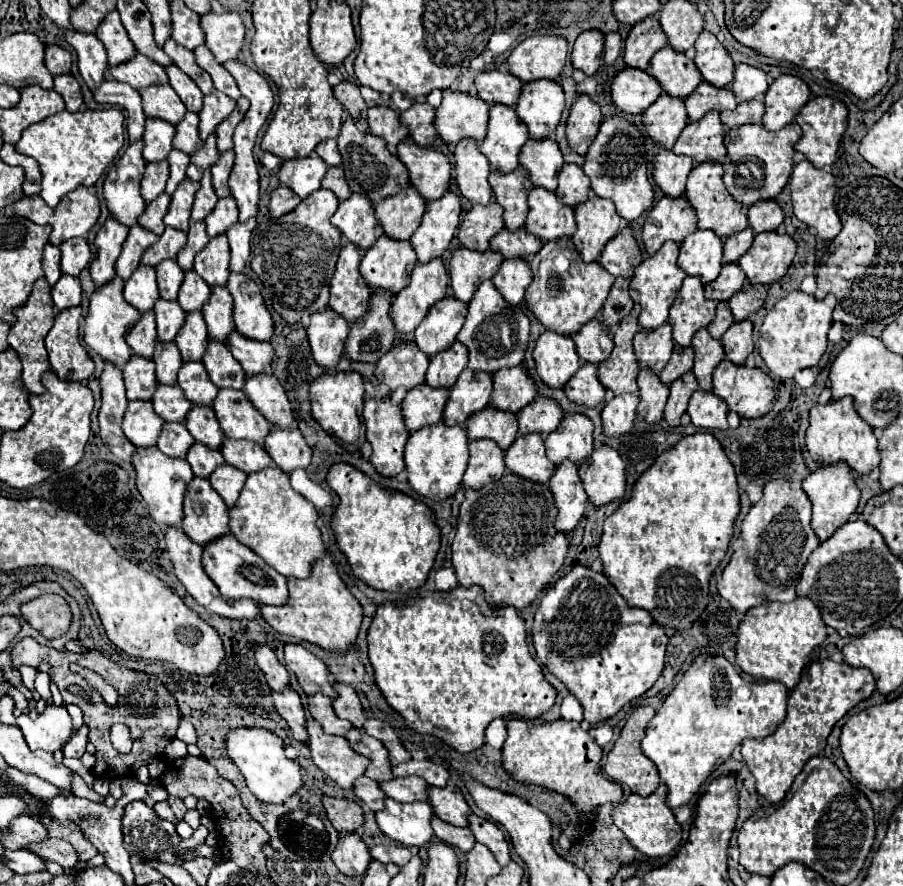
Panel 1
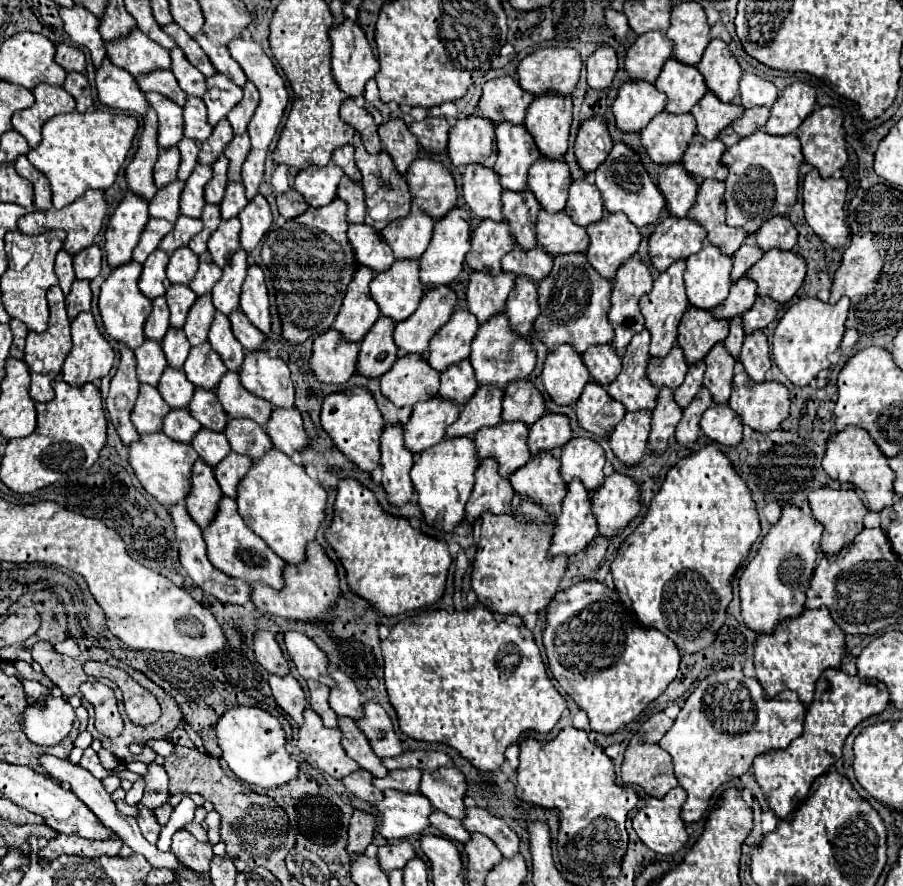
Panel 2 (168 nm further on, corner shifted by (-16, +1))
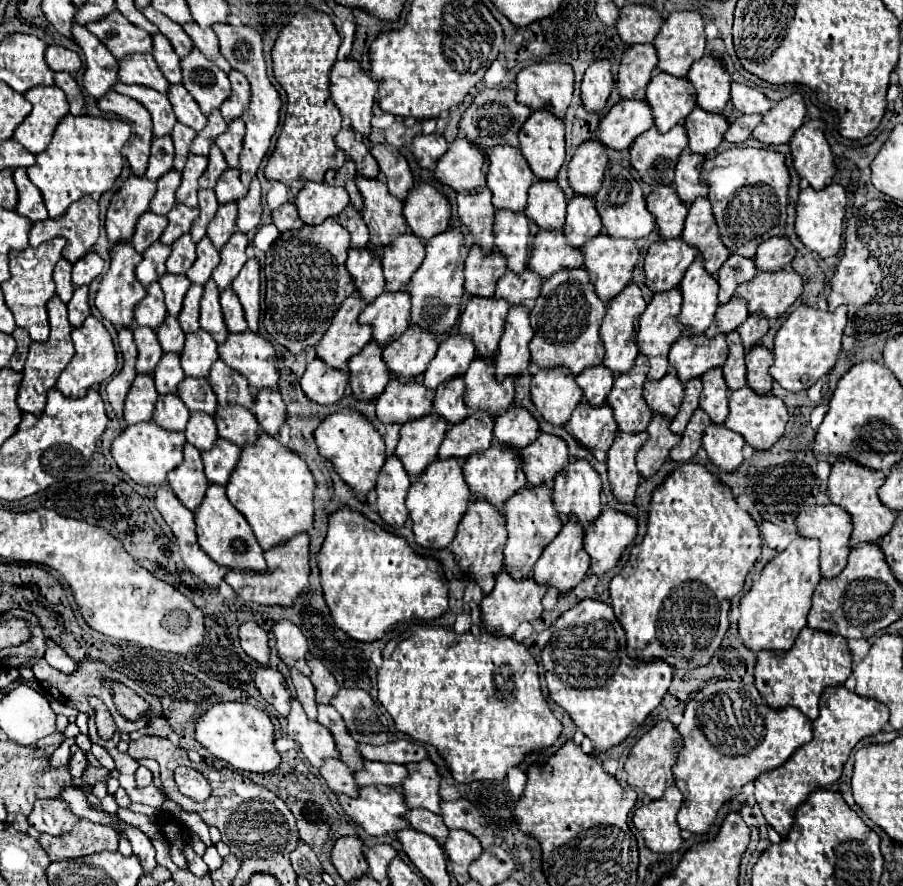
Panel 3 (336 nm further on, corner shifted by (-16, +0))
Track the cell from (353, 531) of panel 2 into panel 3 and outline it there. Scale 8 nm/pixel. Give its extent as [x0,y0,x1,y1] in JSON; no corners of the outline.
[318,509,448,643]

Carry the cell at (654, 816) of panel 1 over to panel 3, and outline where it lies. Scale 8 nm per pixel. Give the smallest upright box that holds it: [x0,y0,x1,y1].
[632,785,682,853]

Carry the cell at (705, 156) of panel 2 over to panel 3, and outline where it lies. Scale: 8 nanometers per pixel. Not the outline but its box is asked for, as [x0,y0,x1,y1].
[674,151,708,205]

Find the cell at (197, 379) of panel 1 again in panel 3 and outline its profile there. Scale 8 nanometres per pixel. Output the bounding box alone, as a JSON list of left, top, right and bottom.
[180,329,218,377]

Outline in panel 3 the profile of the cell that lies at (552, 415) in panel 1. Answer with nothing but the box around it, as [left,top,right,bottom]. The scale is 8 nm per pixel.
[520,433,568,487]

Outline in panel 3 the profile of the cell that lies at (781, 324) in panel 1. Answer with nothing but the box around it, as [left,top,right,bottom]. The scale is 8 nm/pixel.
[770,305,846,393]

